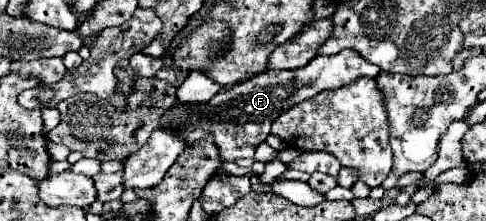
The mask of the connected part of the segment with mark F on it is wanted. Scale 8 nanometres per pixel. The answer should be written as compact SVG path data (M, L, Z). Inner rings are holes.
M344 49L336 55L318 55L306 67L300 69L268 69L260 75L254 75L248 81L242 81L230 89L220 89L206 103L174 103L162 117L160 127L174 131L186 145L194 145L206 137L214 139L218 155L222 161L236 161L242 157L254 157L256 147L270 135L272 121L288 111L290 107L312 99L324 89L338 89L354 83L358 77L376 77L380 69L368 63L358 51Z

